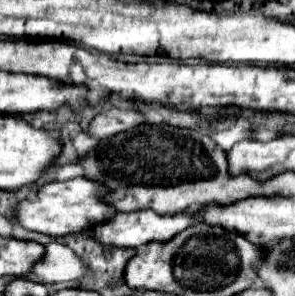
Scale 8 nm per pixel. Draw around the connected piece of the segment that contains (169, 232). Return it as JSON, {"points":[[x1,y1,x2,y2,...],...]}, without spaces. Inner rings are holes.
{"points":[[137,210,137,212,129,212,129,214,123,214,119,212,115,218,111,218,109,222,103,222,103,224,97,224,95,228,89,230,89,236,93,236,95,240,99,240,101,244,105,246,119,246,119,248,139,248,143,244,149,244,149,242,161,242,161,240,169,240,173,238,173,234,179,234,181,230,189,228,189,226,195,226,197,222,201,222,201,218,193,218,193,212,185,210,185,212,179,212,179,214,157,214,153,210]]}

